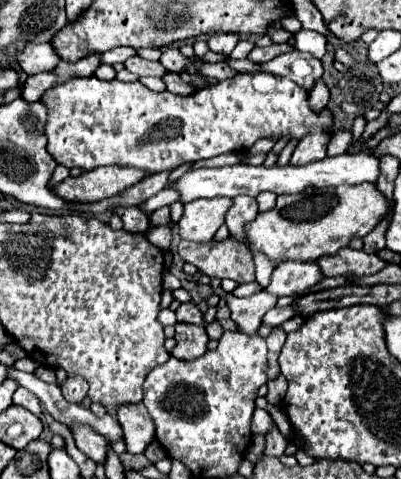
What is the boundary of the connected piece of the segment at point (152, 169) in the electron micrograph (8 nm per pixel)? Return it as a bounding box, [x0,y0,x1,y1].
[42,72,334,176]

